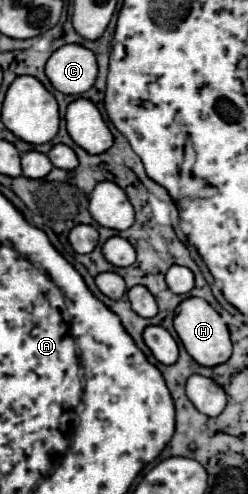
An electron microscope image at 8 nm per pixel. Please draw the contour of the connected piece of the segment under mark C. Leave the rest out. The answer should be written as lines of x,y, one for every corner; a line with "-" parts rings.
78,44
58,48
46,62
46,76
62,94
84,94
94,86
96,74
94,52

